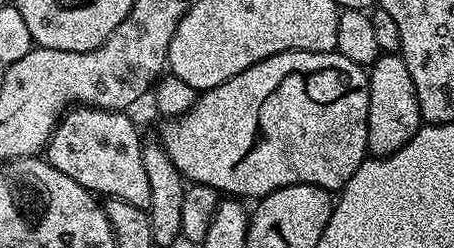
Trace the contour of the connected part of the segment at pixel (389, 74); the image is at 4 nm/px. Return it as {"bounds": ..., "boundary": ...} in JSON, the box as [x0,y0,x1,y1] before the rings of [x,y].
{"bounds":[367,52,421,155],"boundary":[[[383,52],[369,68],[369,116],[367,117],[367,148],[372,155],[395,154],[418,132],[421,125],[417,92],[413,88],[413,76],[409,76],[409,68],[398,53]]]}

